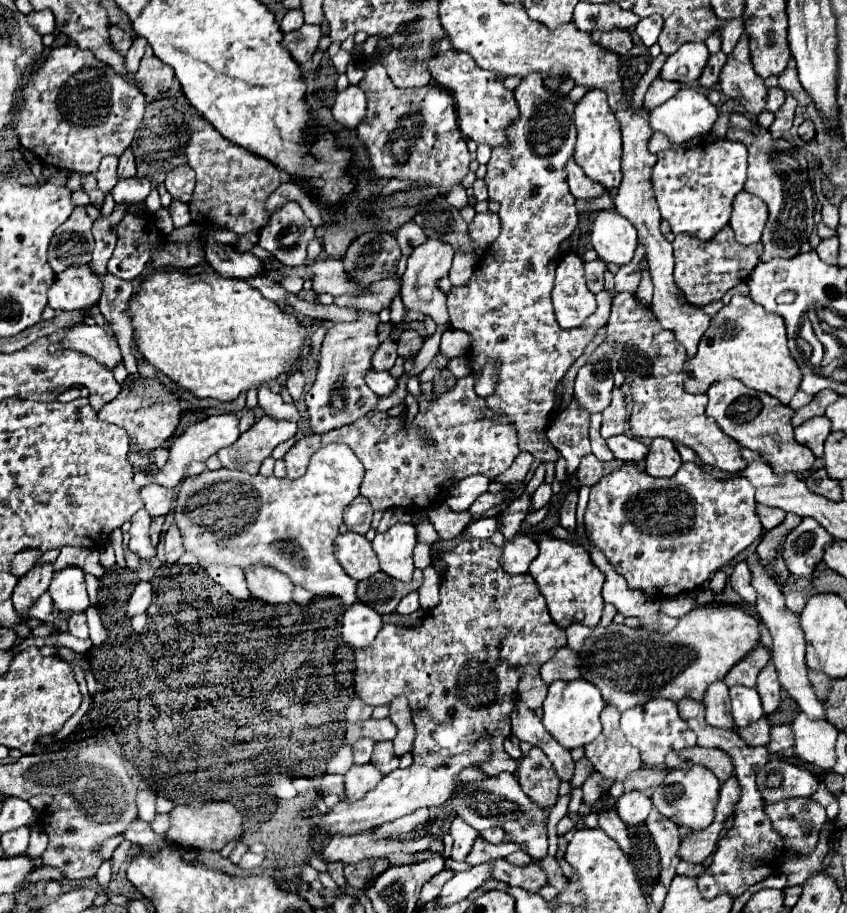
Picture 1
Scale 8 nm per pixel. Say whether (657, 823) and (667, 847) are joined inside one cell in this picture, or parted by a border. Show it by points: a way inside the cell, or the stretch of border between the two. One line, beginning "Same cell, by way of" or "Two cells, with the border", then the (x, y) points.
Same cell, by way of (660, 835)

